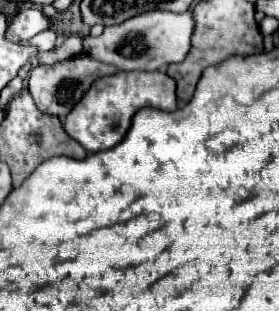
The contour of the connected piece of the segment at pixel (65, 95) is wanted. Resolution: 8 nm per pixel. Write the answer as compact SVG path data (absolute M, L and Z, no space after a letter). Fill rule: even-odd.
M77 56L71 58L67 62L59 62L55 66L37 66L31 70L29 76L29 92L35 100L35 106L45 112L45 114L53 114L53 116L67 116L71 112L71 108L79 102L79 98L89 90L91 82L99 76L105 74L115 74L117 68L115 66L107 66L101 64L93 58L87 56Z

